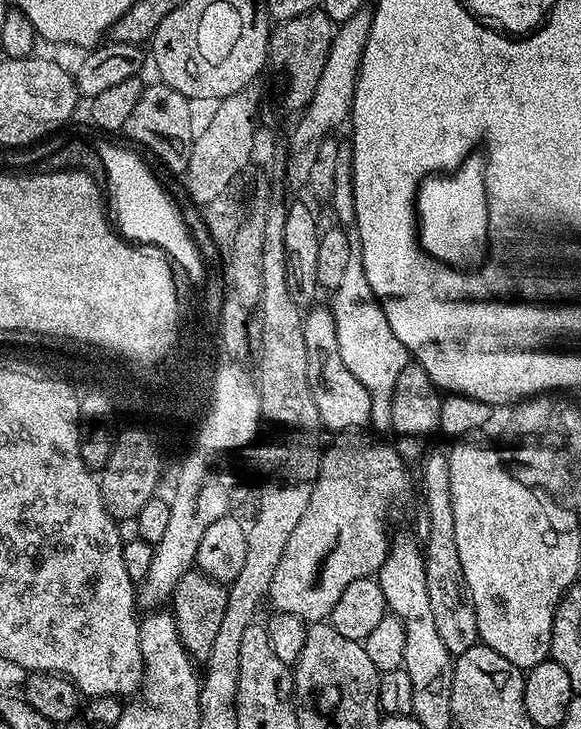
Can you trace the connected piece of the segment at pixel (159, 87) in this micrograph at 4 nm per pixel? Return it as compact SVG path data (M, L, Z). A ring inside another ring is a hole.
M163 82L149 83L145 87L142 98L138 98L138 106L134 106L130 118L126 118L126 126L122 129L129 141L140 142L152 150L157 161L169 173L182 174L188 169L190 150L194 139L192 128L192 108L188 97L178 94L169 84Z

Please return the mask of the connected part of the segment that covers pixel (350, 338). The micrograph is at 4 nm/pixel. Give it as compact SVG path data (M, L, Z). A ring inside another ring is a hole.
M355 230L348 232L352 257L346 265L342 283L331 293L330 307L334 318L334 330L338 334L338 354L342 354L342 362L362 386L370 394L372 403L371 427L380 432L391 429L391 400L395 392L395 383L402 374L404 367L409 363L407 350L394 338L394 330L390 330L390 322L386 322L386 314L382 310L380 301L370 290L370 282L366 282L366 270L362 270L359 252L362 242Z

